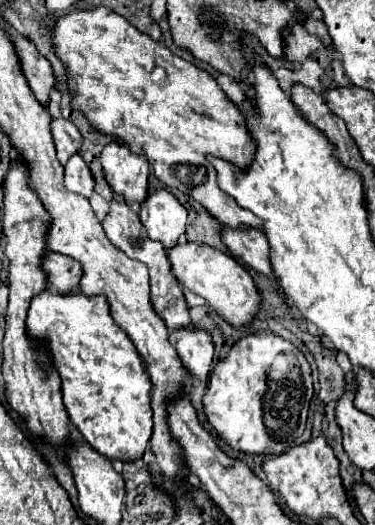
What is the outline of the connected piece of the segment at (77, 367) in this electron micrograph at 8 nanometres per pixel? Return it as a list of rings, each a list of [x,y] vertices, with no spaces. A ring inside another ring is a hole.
[[[46,289],[30,303],[26,331],[32,349],[50,355],[62,379],[70,421],[90,447],[108,459],[142,459],[152,435],[152,385],[134,343],[110,317],[106,297],[88,297],[82,291],[56,295]]]

